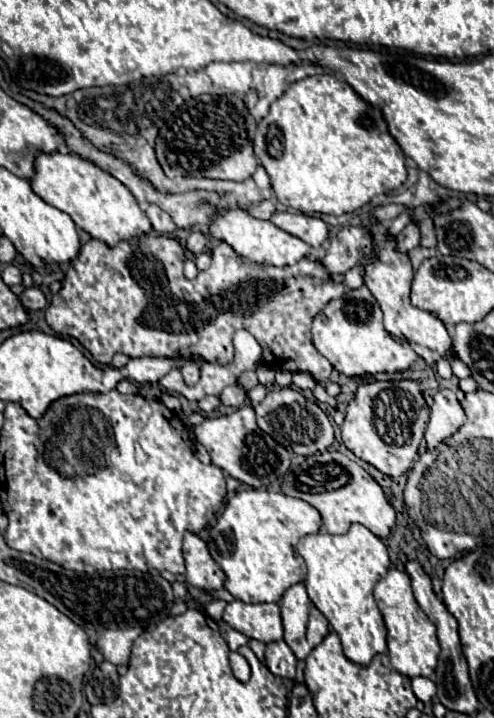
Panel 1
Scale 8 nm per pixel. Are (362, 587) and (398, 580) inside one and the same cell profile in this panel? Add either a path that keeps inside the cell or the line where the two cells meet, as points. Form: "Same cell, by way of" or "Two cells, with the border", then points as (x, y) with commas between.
Two cells, with the border (387, 653), (386, 624), (376, 605), (373, 590), (376, 583), (387, 575), (390, 567)

